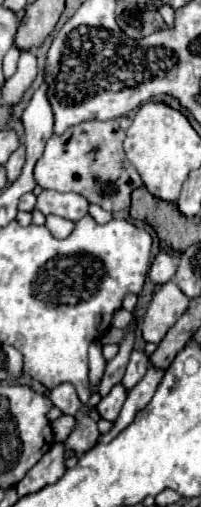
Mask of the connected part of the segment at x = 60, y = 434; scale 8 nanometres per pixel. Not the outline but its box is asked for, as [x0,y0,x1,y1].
[50,416,74,442]

